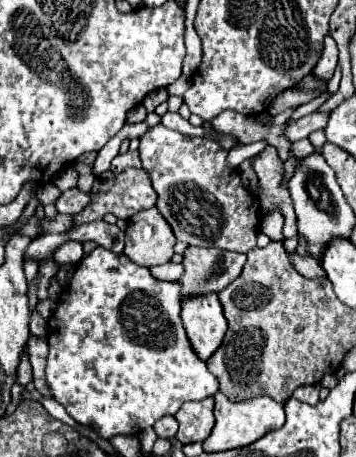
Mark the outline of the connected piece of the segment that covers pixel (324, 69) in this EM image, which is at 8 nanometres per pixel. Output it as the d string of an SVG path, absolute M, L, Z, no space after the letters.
M327 35L326 39L324 39L324 51L322 51L320 61L318 61L318 65L314 67L312 73L314 73L318 79L328 81L328 79L334 75L334 69L336 69L337 65L338 47L334 39Z

